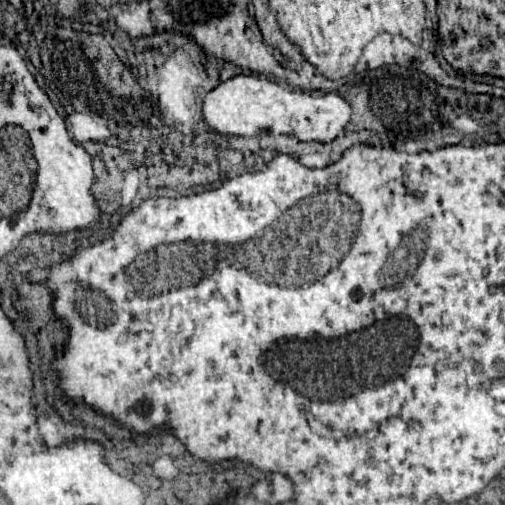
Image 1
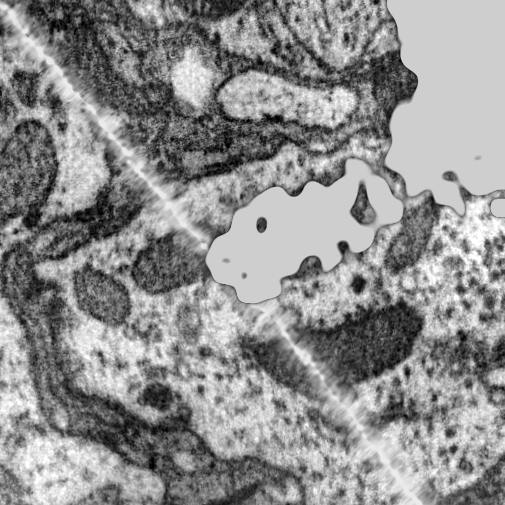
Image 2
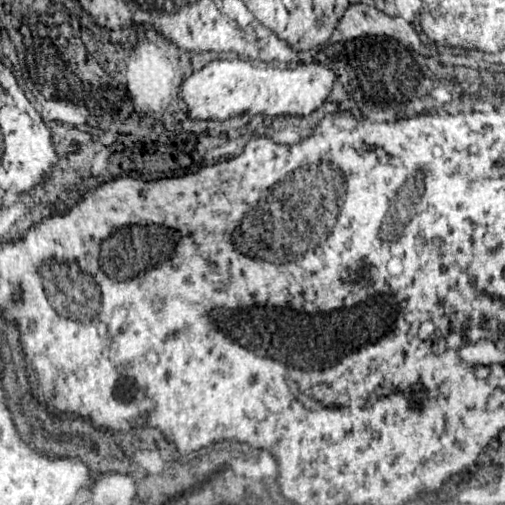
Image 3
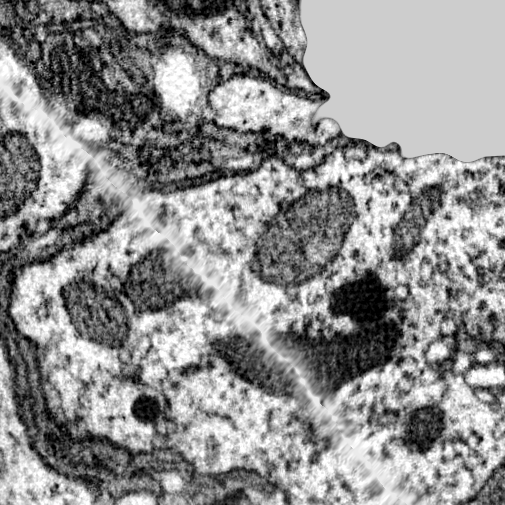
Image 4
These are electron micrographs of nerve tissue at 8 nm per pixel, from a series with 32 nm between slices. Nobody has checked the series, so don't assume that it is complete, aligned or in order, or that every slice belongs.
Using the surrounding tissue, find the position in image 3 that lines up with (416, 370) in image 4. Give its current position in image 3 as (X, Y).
(409, 346)

